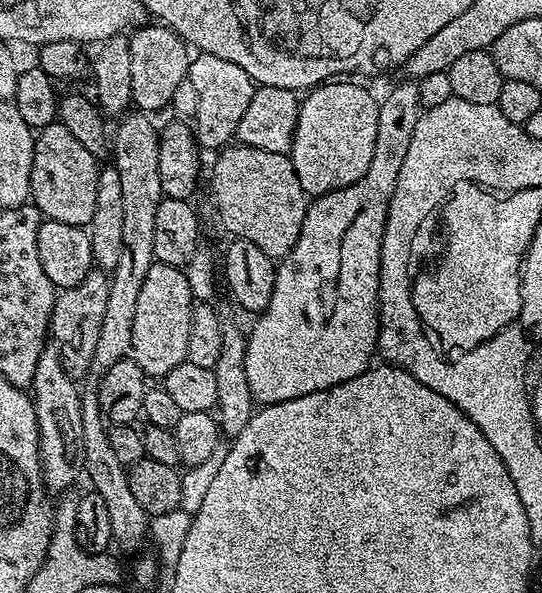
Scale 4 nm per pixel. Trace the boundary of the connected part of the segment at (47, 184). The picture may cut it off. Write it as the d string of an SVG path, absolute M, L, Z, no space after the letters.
M55 120L50 126L37 131L34 139L32 156L32 180L30 181L30 198L38 207L43 219L51 222L63 222L83 228L89 227L92 212L96 212L96 184L98 183L99 159L88 152Z

